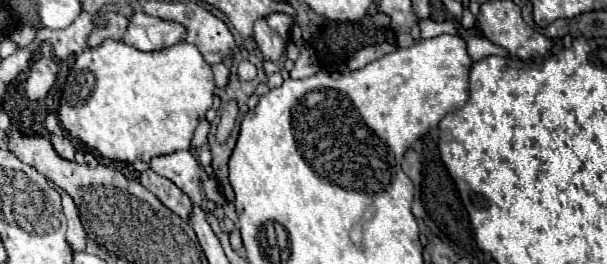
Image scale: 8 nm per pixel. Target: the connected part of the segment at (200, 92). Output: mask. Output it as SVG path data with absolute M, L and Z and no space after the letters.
M106 38L98 48L86 48L76 56L62 88L58 118L72 138L78 138L86 146L98 150L104 158L120 162L148 162L152 156L188 150L198 122L204 120L212 106L214 88L210 64L206 64L196 46L188 42L176 42L170 48L142 52L122 40Z

